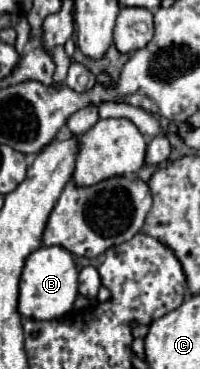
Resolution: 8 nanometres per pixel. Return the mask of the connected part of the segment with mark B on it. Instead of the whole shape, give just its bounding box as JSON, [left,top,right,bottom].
[18,246,78,320]

